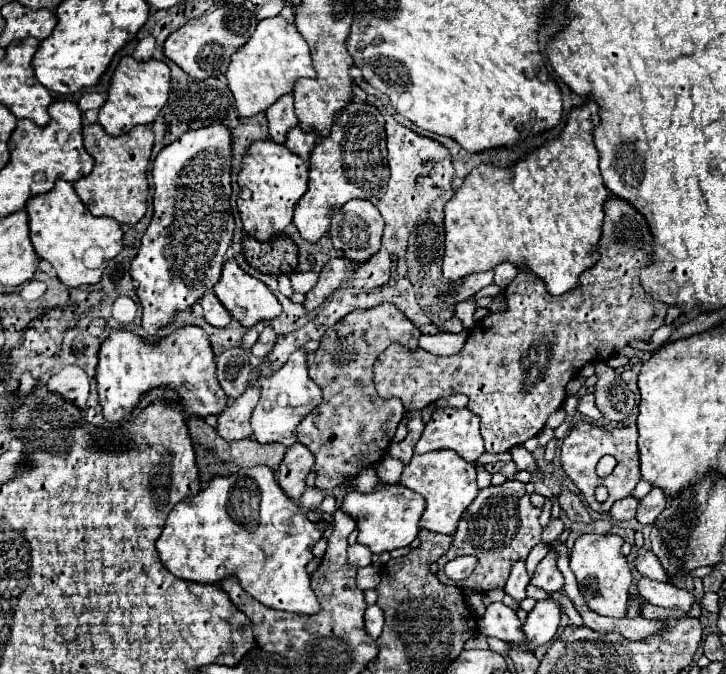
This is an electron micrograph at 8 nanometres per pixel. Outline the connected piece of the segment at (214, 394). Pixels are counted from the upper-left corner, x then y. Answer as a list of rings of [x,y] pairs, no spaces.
[[[197,326],[179,328],[159,344],[145,344],[129,330],[111,330],[99,350],[95,380],[103,418],[109,422],[121,422],[133,412],[145,392],[161,386],[177,392],[177,400],[183,404],[187,416],[219,416],[227,406],[227,394],[215,378],[215,356],[211,342],[203,328]]]

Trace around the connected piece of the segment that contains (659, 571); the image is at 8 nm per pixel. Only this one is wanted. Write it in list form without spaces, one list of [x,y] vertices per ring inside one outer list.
[[[637,546],[635,568],[647,578],[653,578],[653,580],[659,580],[659,582],[667,582],[667,574],[665,574],[663,566],[659,566],[659,560],[655,558],[655,554],[651,550],[645,550],[643,546]]]

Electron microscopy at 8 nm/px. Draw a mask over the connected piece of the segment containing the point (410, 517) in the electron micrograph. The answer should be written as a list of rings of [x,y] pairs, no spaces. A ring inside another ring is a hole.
[[[387,484],[373,494],[349,492],[345,496],[343,510],[357,518],[357,530],[359,530],[357,542],[369,546],[373,554],[383,554],[397,548],[405,548],[415,540],[419,532],[419,518],[423,516],[425,510],[425,502],[417,492],[401,484]]]

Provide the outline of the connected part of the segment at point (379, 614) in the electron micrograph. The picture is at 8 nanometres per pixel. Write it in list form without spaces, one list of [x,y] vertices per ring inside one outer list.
[[[377,604],[369,606],[367,612],[365,612],[365,628],[367,628],[367,634],[369,634],[373,640],[379,638],[381,628],[383,628],[383,622],[385,622],[385,620],[383,620],[383,610],[381,610]]]

